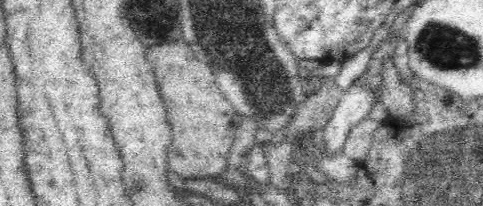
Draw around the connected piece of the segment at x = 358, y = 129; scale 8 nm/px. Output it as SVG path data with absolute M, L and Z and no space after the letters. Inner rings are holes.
M362 118L350 129L344 145L344 155L361 164L369 155L374 144L374 133L381 123L370 118Z

